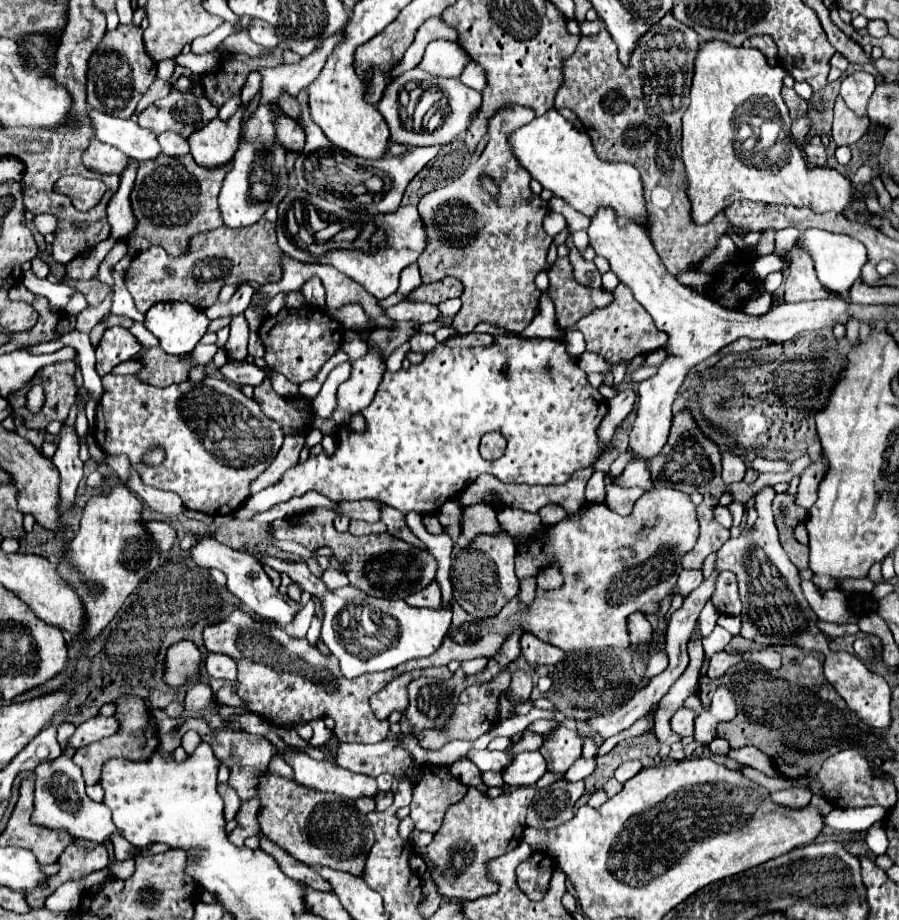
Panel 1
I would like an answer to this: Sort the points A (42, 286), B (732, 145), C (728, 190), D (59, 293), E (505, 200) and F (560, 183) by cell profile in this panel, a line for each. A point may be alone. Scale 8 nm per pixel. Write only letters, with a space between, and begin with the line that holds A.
A D
B C
E
F

